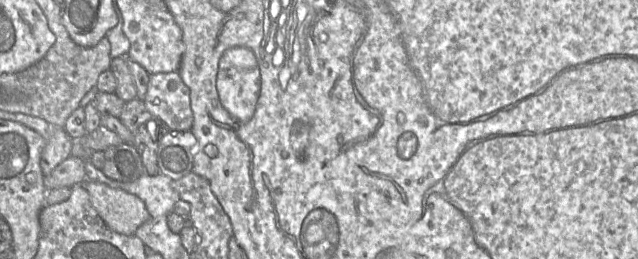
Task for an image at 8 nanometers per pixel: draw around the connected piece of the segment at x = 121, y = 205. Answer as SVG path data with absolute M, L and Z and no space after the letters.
M86 179L82 184L89 193L92 206L106 225L114 232L127 236L135 235L137 228L149 219L150 215L144 202L136 195L88 179Z

